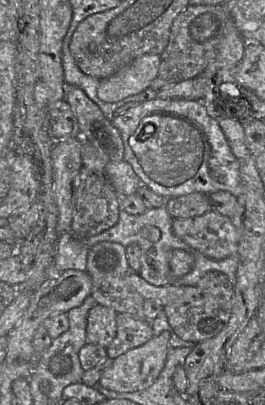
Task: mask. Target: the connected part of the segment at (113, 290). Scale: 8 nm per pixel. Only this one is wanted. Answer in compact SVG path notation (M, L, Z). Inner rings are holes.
M102 241L91 246L87 255L86 272L92 279L91 296L97 304L112 308L116 313L125 313L136 319L145 320L144 298L127 283L129 264L126 248L119 243Z

